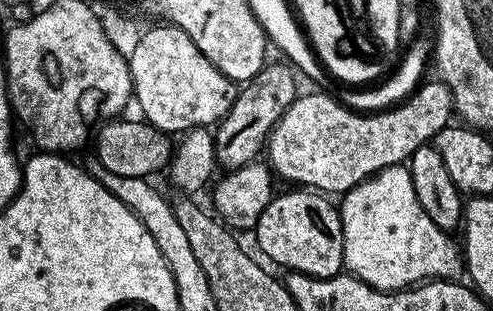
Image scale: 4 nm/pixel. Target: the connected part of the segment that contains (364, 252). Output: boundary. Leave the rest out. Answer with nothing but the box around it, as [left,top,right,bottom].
[340,164,464,292]

